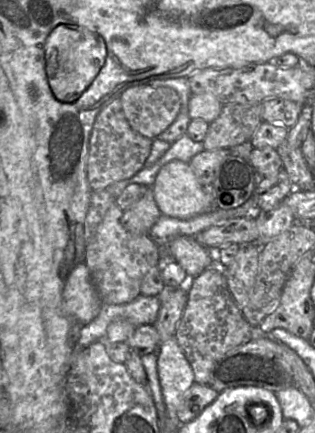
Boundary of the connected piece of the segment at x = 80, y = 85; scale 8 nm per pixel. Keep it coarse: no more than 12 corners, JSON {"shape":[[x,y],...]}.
{"shape":[[56,26],[45,70],[58,100],[74,102],[107,56],[96,31]]}

